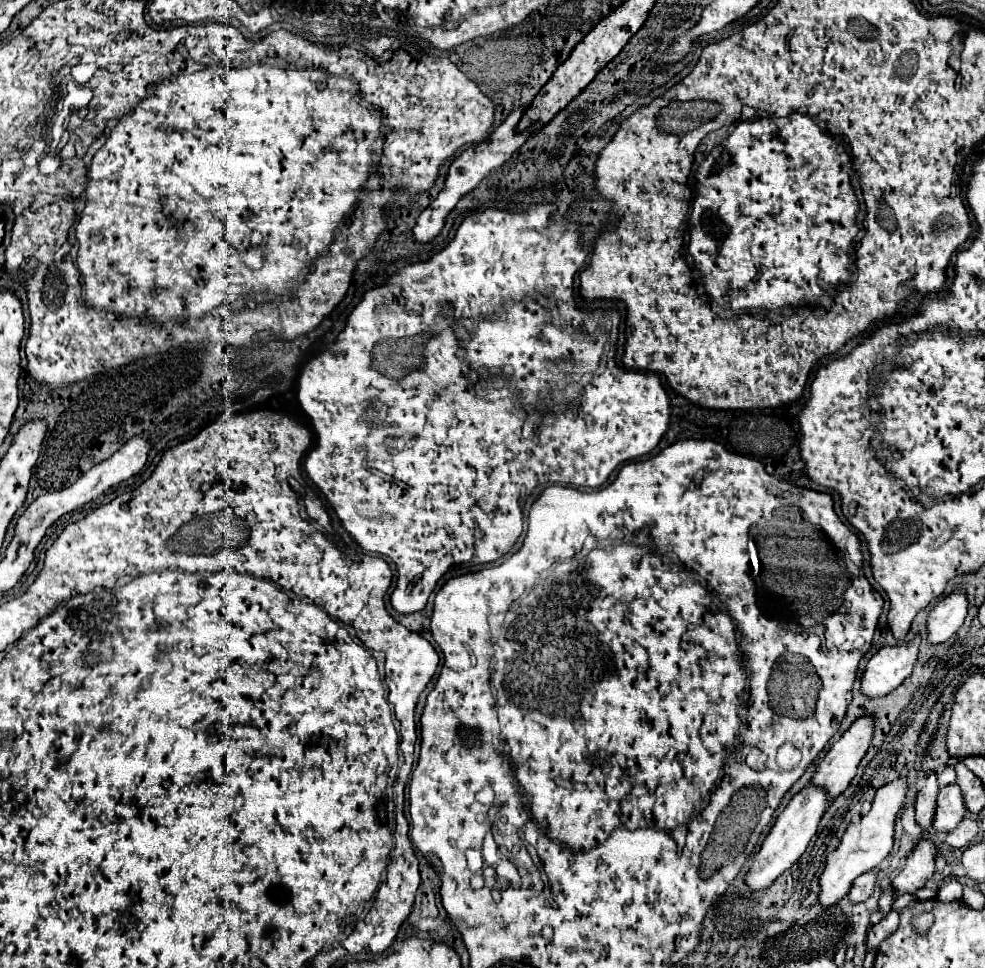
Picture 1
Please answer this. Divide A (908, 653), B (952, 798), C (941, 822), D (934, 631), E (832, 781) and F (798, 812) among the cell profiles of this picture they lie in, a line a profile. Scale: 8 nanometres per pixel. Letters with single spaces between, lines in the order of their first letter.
A
B C
D
E
F

